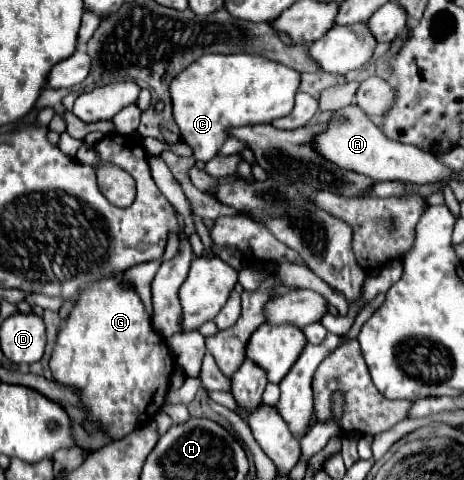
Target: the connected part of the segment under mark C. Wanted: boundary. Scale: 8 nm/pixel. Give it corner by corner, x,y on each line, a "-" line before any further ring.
202,55
172,79
170,83
172,115
178,125
182,141
194,149
194,159
206,163
218,155
232,127
272,123
274,119
288,115
294,107
294,95
298,91
298,85
300,85
298,71
292,71
290,67
272,63
268,59
260,59
258,55

